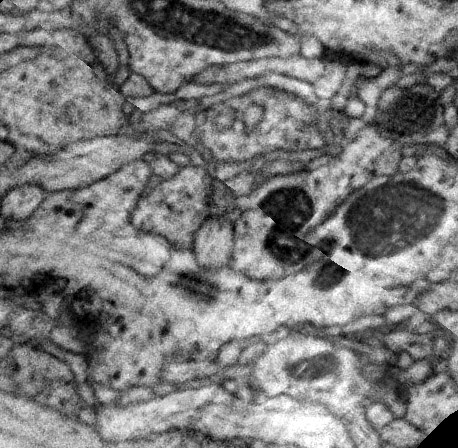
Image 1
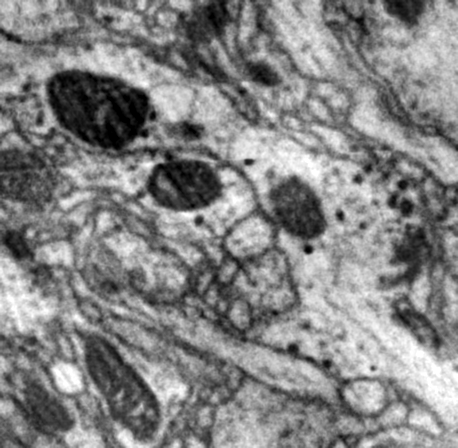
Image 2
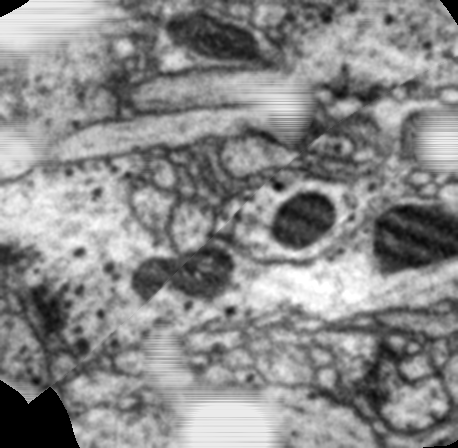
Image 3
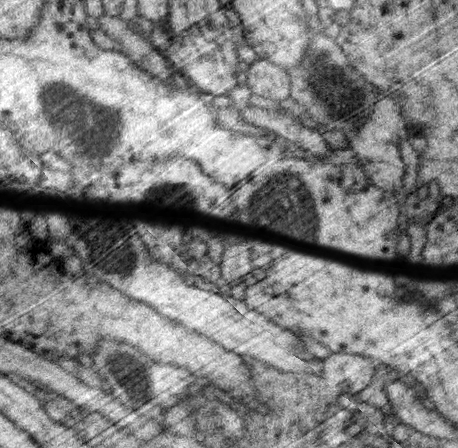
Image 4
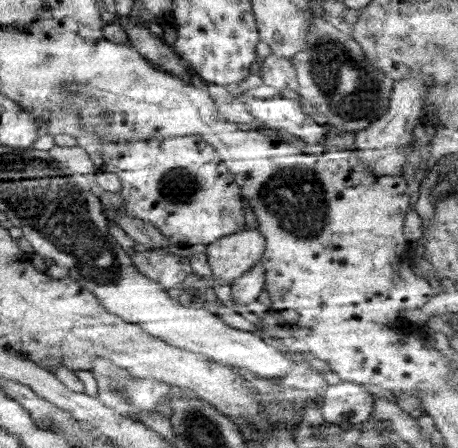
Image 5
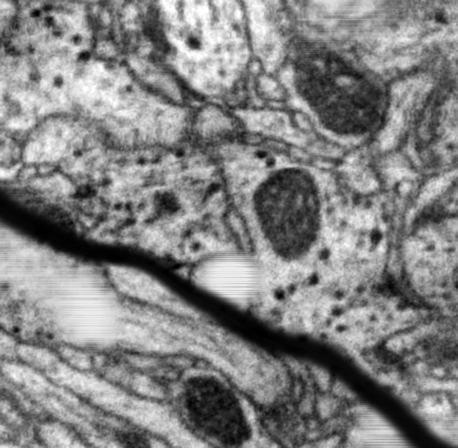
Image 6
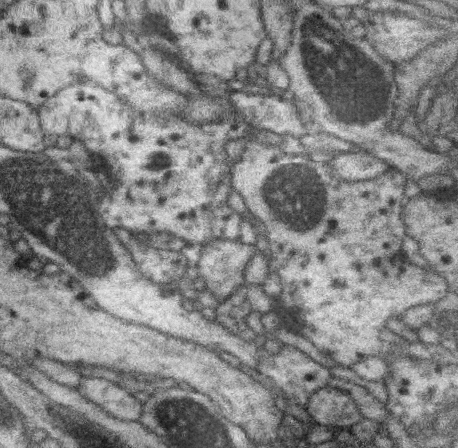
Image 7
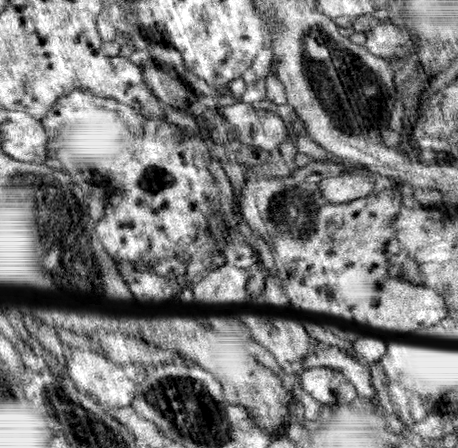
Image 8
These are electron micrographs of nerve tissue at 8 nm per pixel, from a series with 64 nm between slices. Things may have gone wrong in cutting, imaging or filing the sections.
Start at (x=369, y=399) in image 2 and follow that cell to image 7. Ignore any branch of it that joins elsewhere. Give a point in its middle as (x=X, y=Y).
(x=332, y=407)

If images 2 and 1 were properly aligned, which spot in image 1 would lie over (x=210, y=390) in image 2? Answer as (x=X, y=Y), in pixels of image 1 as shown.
(x=123, y=80)

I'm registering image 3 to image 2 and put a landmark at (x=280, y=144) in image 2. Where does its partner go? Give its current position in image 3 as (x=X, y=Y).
(x=244, y=309)

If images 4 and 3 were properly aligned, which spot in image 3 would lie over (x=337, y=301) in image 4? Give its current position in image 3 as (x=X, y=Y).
(x=62, y=208)

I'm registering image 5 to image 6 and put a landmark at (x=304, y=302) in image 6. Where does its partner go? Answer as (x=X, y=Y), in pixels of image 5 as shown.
(x=322, y=272)

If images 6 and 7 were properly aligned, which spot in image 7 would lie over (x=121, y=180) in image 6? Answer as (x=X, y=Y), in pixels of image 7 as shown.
(x=135, y=157)

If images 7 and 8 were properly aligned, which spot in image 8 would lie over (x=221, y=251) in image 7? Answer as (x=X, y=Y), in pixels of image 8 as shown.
(x=220, y=274)

